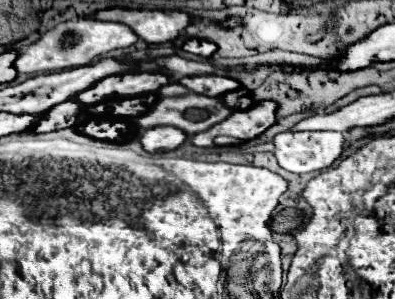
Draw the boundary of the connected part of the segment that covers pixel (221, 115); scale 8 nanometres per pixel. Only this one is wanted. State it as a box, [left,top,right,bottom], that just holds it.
[135,91,231,137]

